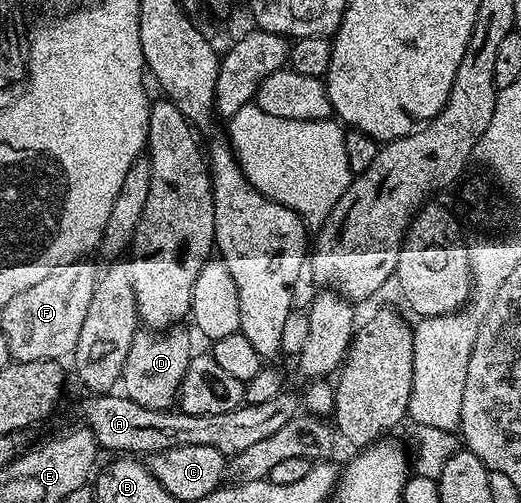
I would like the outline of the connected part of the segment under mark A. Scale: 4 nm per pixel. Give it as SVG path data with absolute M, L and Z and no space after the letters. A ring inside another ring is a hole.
M290 391L278 393L266 403L238 405L233 411L225 411L221 415L189 415L174 408L153 410L152 407L143 407L122 395L93 395L89 399L87 406L83 409L82 424L95 436L95 444L100 450L112 449L112 454L115 455L143 455L139 453L150 455L169 451L169 447L214 447L215 450L221 451L224 457L230 459L236 457L241 451L247 450L260 439L266 439L268 435L281 431L281 427L285 427L285 423L292 421L301 409L300 398L296 394L294 397Z

